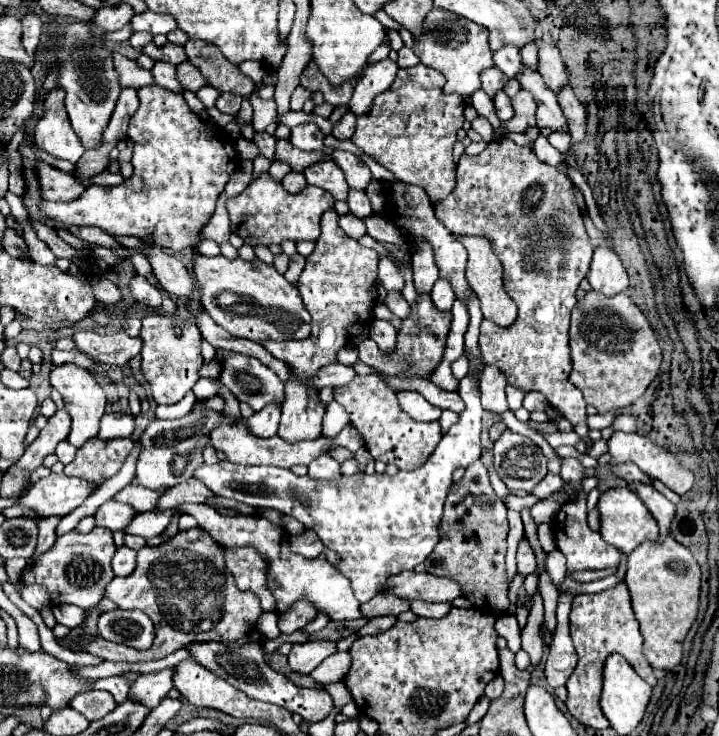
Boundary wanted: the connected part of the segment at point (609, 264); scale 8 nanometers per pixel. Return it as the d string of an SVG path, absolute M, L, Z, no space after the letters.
M610 247L594 249L592 265L586 279L594 291L604 293L606 297L614 297L628 289L628 273L620 257Z

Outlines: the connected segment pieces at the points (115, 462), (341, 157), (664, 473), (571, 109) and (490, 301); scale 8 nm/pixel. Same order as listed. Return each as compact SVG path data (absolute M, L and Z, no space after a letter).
M92 437L92 441L86 441L76 451L74 461L66 465L64 473L98 487L122 469L122 463L130 455L132 447L134 441L128 437L114 437L112 441Z
M334 149L332 151L332 159L344 171L344 177L346 177L346 181L348 181L348 185L352 189L364 189L370 183L370 179L372 179L370 169L354 153L342 151L342 149Z
M616 431L608 439L608 453L612 455L614 461L636 463L644 473L648 473L654 479L660 479L678 495L684 495L686 491L692 489L694 483L692 471L682 467L670 451L654 445L652 441L638 433Z
M564 85L564 89L560 89L560 93L556 93L556 99L560 101L562 113L568 121L568 133L570 133L572 141L574 143L582 141L584 131L586 131L586 109L584 109L584 105L576 99L570 85Z
M454 235L456 241L460 241L466 251L468 251L468 265L466 265L466 279L468 285L474 289L482 303L482 313L486 319L494 321L500 327L512 325L512 299L506 295L504 285L502 285L502 265L500 259L494 255L490 243L484 237L464 237L464 235Z

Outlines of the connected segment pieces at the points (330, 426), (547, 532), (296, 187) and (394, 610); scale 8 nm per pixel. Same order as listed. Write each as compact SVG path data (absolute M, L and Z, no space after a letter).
M332 401L328 407L326 407L326 415L324 415L324 431L328 437L336 435L346 423L350 423L348 419L348 413L344 411L344 407L338 403L338 401Z
M550 523L538 525L538 539L540 539L540 545L542 545L544 553L550 553L550 551L556 549L556 543L554 543L554 537L552 537L552 525Z
M288 173L284 179L282 179L282 187L288 191L288 193L300 193L304 187L306 187L306 179L302 173Z
M378 593L372 601L360 605L364 619L374 619L374 617L382 617L382 615L398 615L408 609L410 609L408 601L398 599L394 595L386 595L386 593Z

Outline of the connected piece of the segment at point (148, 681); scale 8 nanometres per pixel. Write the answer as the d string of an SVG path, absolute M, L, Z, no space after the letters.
M164 669L160 673L148 673L148 675L140 675L132 687L130 687L130 701L142 703L148 709L154 709L156 705L160 705L160 701L166 697L166 693L174 687L172 685L172 669Z

